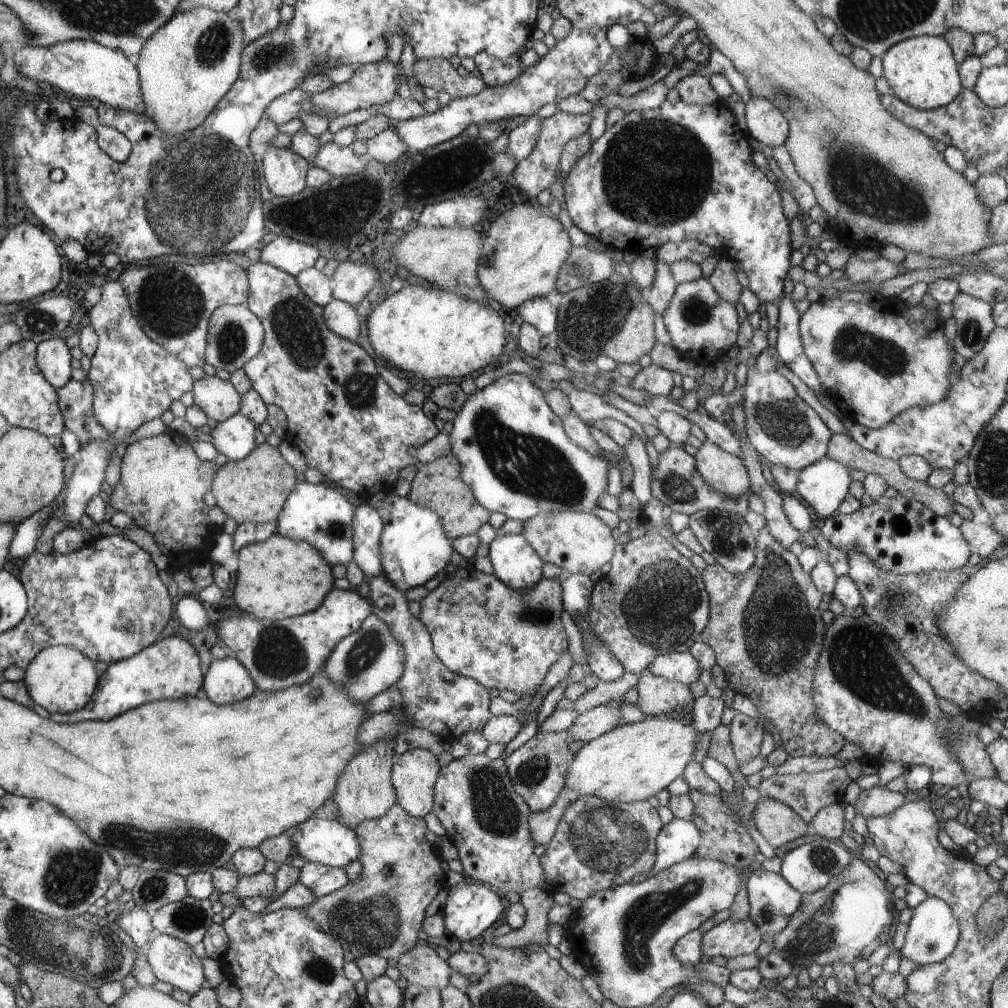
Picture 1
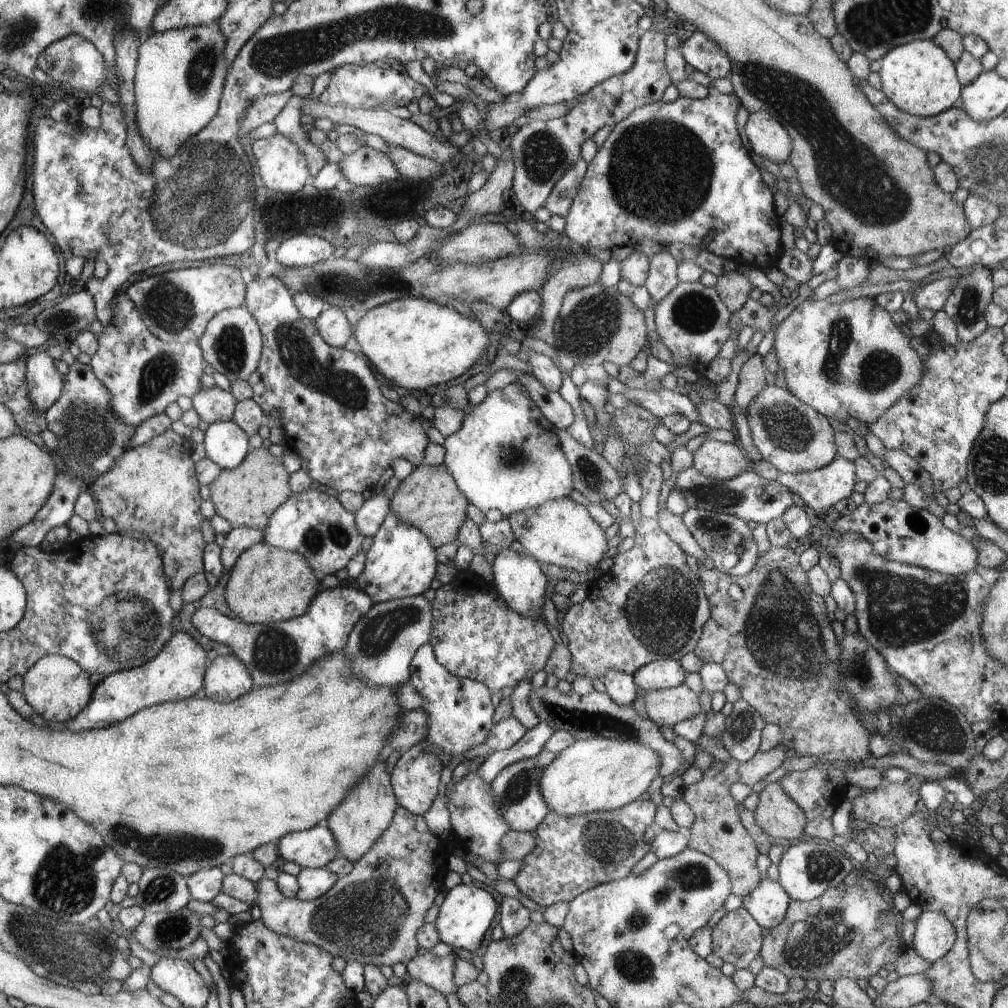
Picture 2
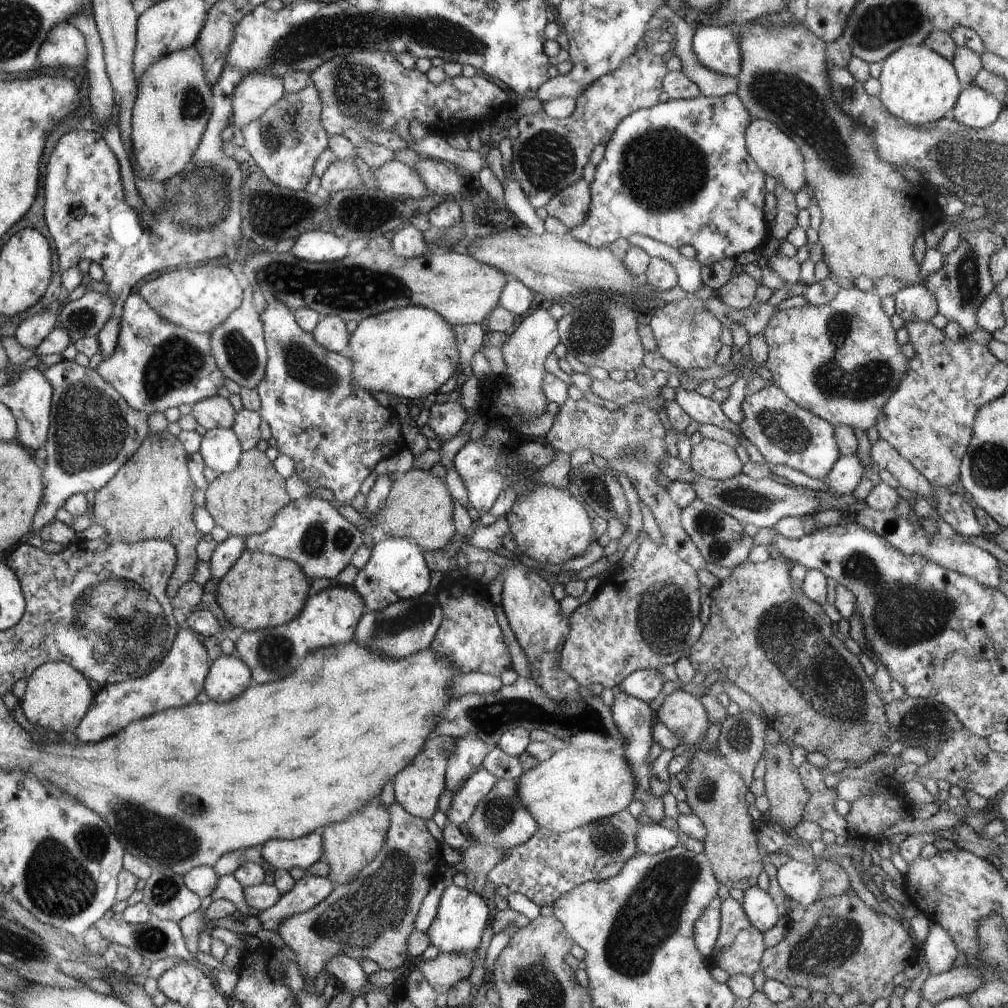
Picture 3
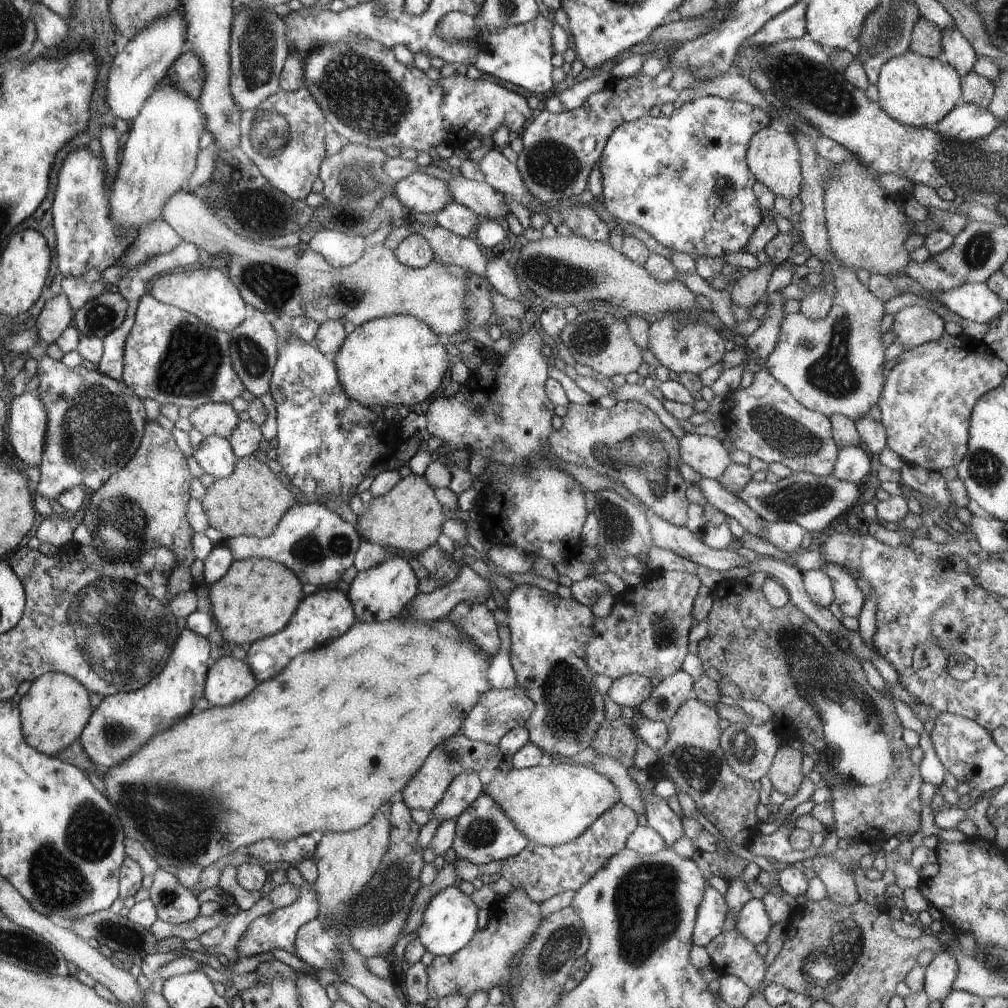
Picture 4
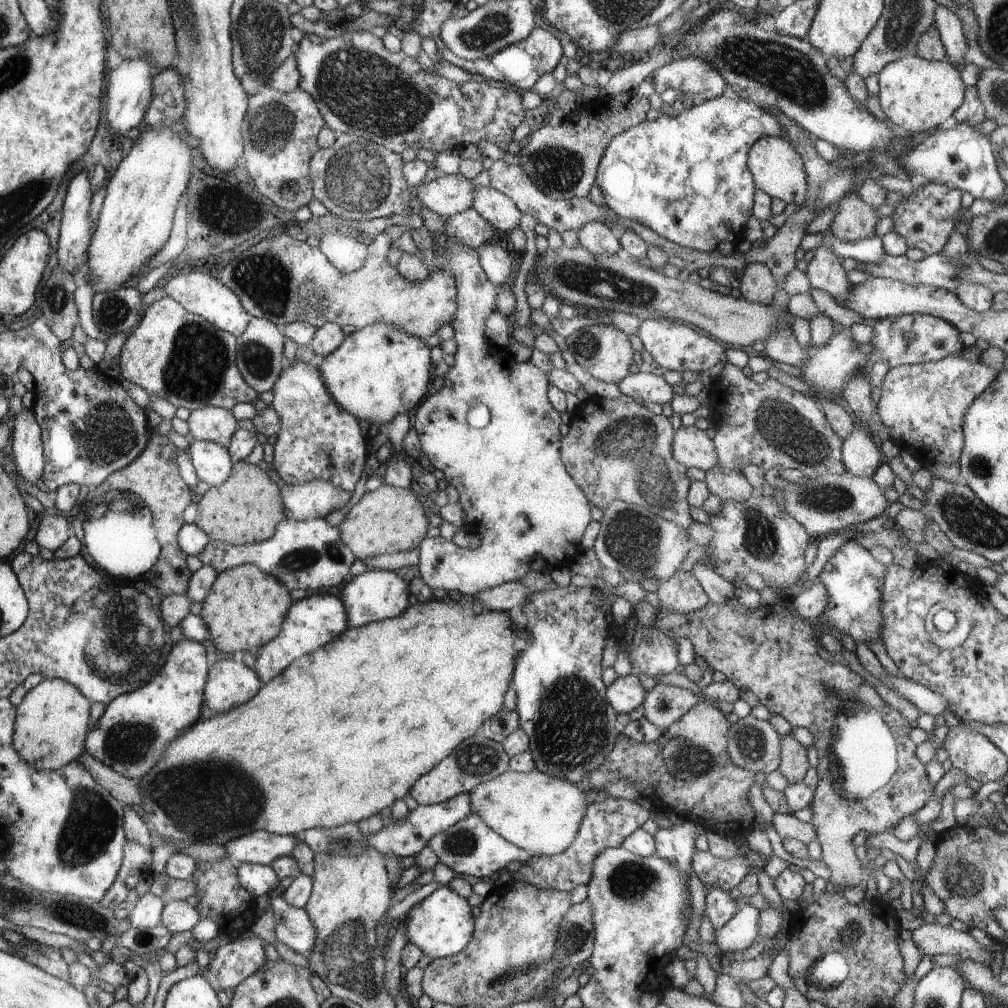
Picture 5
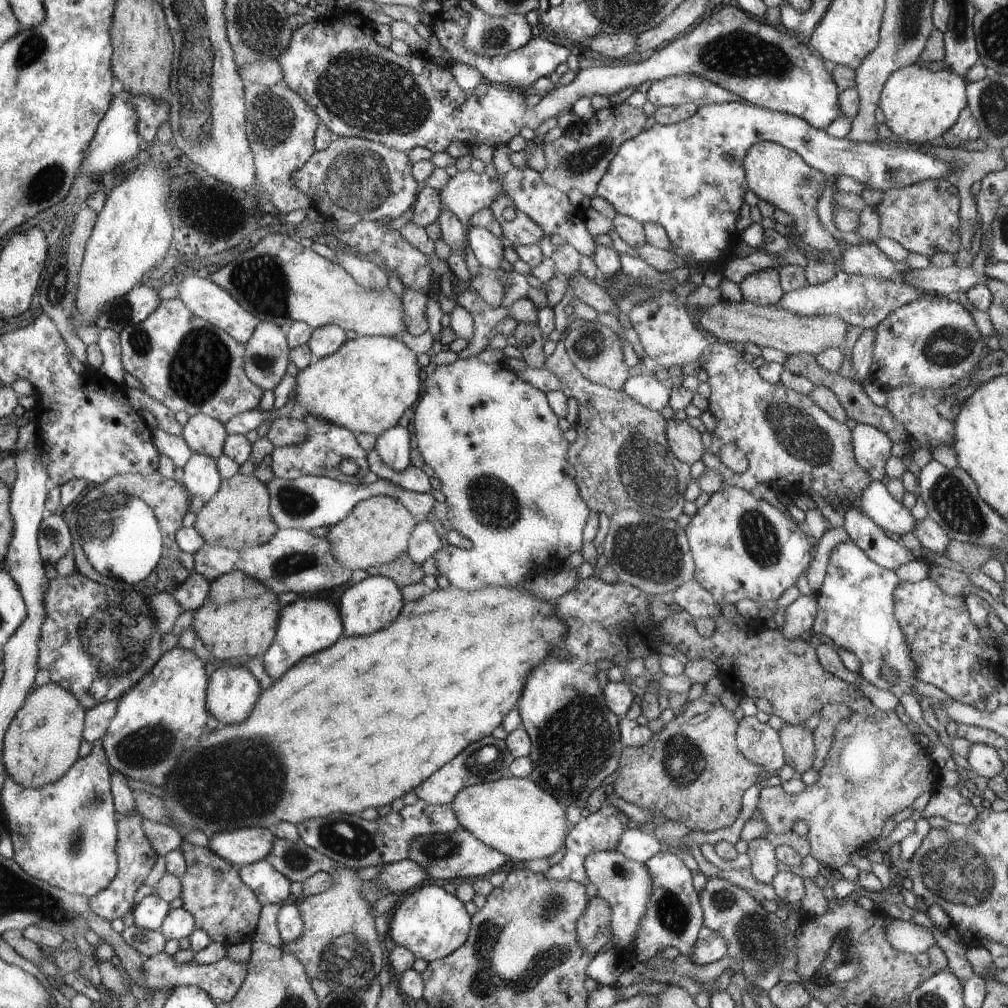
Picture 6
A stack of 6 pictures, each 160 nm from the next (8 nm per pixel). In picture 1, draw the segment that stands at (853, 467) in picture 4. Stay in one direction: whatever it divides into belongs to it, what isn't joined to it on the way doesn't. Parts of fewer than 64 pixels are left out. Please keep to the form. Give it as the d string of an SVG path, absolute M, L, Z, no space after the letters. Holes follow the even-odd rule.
M824 457L798 472L795 488L796 494L812 508L819 518L819 523L838 512L838 506L848 496L849 486L853 481L850 471L845 464L835 461L830 457Z

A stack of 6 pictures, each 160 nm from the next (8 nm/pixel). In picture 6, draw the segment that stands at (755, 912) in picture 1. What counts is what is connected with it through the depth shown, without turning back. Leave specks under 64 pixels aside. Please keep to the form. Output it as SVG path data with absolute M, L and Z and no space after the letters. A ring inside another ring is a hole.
M708 927L699 930L697 941L688 957L695 965L707 965L719 961L727 954L727 942Z

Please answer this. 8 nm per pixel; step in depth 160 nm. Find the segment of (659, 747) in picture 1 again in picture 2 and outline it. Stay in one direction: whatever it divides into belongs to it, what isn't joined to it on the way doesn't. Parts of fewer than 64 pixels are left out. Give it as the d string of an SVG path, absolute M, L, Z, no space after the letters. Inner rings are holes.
M592 737L574 741L543 768L540 792L549 811L562 817L576 817L613 811L640 799L658 777L660 760L656 751L636 741Z

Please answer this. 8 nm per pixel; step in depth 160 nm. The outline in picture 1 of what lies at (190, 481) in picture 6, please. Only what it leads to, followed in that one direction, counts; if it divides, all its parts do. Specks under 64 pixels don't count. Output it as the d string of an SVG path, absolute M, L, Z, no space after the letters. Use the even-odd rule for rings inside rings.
M236 413L234 417L218 423L212 429L211 443L218 453L228 458L228 461L239 461L256 448L254 434L257 429L258 426L250 419Z

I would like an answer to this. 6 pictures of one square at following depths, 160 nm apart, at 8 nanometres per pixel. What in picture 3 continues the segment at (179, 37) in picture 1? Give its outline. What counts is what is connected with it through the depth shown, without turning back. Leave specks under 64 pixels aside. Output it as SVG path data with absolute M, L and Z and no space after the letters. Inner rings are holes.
M195 44L160 57L137 86L130 135L130 162L135 180L148 179L163 184L182 174L196 155L212 112L211 84L207 82L201 52L195 49Z

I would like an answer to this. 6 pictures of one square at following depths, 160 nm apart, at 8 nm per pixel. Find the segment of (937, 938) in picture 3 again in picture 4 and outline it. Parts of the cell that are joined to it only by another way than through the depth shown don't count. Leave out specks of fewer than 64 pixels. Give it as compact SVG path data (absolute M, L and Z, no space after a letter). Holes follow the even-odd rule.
M950 950L934 955L932 962L925 967L923 990L931 1001L942 1002L953 990L953 984L959 973L957 960Z

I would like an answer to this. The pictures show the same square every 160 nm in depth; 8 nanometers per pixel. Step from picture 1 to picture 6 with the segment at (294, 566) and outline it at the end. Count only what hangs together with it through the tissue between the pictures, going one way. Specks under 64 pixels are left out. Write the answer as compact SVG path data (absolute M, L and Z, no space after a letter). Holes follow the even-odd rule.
M243 572L223 574L210 583L205 601L194 609L193 629L209 654L221 661L248 656L261 658L275 640L276 625L282 606L268 587L248 578Z

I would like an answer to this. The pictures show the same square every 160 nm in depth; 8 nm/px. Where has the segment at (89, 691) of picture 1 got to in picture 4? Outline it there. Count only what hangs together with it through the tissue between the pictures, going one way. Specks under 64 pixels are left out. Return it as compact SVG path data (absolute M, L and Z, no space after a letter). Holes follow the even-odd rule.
M46 673L31 683L18 704L22 715L22 733L32 748L54 758L78 741L87 728L90 714L93 713L89 690L79 679L64 673Z

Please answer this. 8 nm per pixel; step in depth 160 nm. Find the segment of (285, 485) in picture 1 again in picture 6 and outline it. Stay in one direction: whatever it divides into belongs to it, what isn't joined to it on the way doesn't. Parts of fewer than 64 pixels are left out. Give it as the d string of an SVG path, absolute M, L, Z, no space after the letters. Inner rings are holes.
M236 473L229 479L221 480L218 492L207 503L204 503L204 506L196 515L193 527L210 546L220 545L235 551L249 550L252 547L266 544L277 533L278 525L270 518L269 504L270 495L267 486L264 486L260 480L256 480L254 474L242 475Z

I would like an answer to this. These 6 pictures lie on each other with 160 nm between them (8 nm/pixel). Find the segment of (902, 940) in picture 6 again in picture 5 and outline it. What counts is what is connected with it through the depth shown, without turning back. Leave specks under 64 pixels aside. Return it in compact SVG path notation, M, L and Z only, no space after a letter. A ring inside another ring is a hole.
M924 923L919 928L912 931L912 940L916 944L917 948L921 948L925 954L930 954L930 956L936 956L939 954L951 954L958 955L962 959L970 959L977 963L984 963L990 966L990 954L988 949L984 949L980 943L978 943L970 935L969 932L955 931L952 927L945 925L942 926L936 923Z

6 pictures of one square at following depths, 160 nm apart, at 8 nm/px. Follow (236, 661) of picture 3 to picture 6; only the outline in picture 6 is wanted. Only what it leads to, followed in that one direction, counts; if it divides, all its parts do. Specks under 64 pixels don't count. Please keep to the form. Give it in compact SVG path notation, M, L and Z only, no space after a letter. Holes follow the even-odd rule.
M242 665L220 667L208 681L208 710L221 724L244 722L259 698L258 680Z

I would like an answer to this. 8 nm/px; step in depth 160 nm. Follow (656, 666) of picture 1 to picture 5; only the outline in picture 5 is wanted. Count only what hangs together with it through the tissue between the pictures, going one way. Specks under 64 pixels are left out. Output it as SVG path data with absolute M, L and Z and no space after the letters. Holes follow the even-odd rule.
M632 673L625 677L618 677L610 686L606 687L605 695L608 704L620 714L630 714L644 702L646 694L640 684L638 675Z

